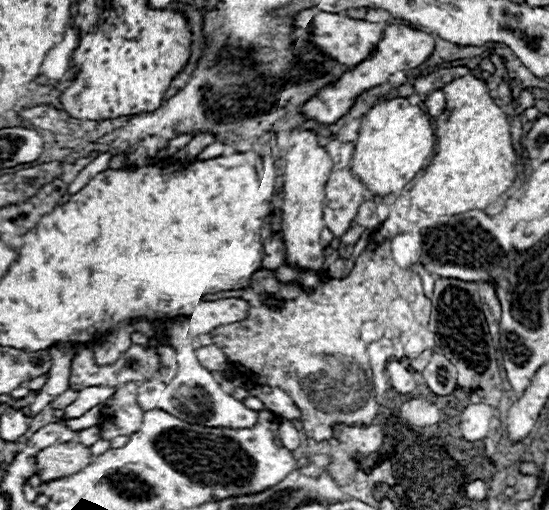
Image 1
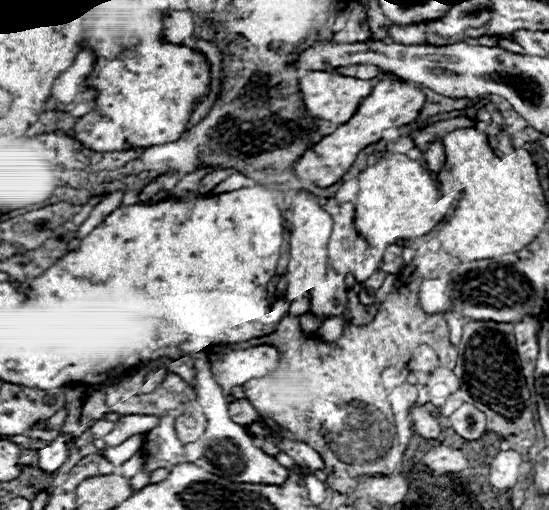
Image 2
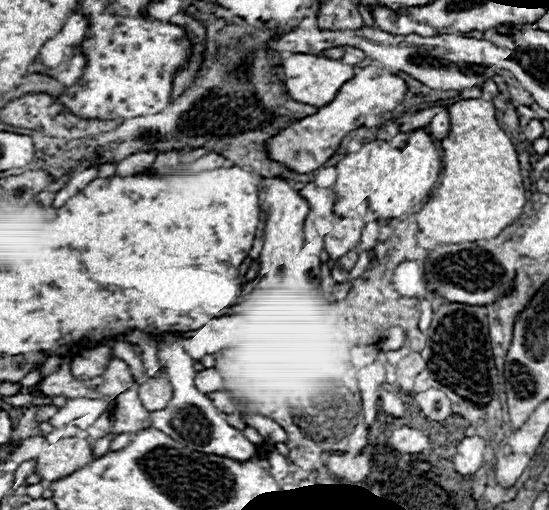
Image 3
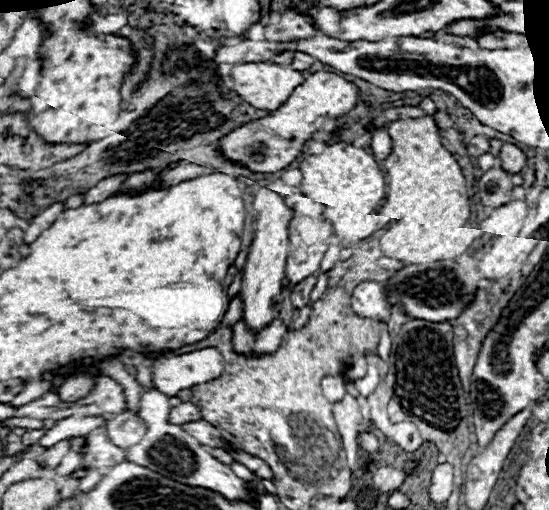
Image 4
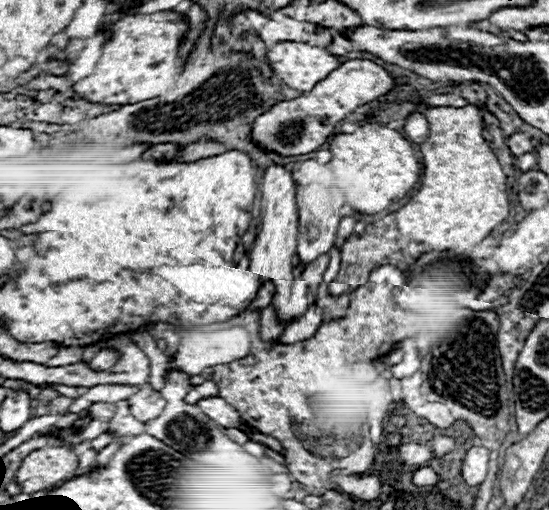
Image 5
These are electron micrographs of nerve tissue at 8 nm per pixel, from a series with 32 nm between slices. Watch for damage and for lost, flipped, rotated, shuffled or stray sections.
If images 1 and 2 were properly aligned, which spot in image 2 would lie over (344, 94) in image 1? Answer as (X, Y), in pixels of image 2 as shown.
(339, 152)

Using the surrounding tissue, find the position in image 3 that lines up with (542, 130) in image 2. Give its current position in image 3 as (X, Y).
(548, 106)

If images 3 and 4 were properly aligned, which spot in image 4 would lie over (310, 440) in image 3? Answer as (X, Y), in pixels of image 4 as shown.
(298, 482)

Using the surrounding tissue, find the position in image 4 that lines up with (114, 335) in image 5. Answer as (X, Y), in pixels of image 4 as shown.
(80, 366)

